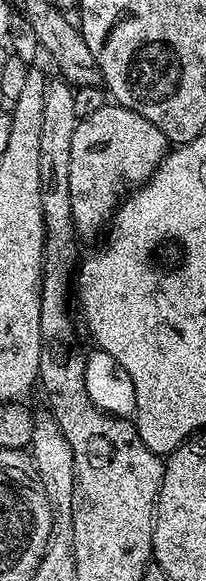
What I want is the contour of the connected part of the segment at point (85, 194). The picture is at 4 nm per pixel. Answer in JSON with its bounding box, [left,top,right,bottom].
[70,103,169,238]

